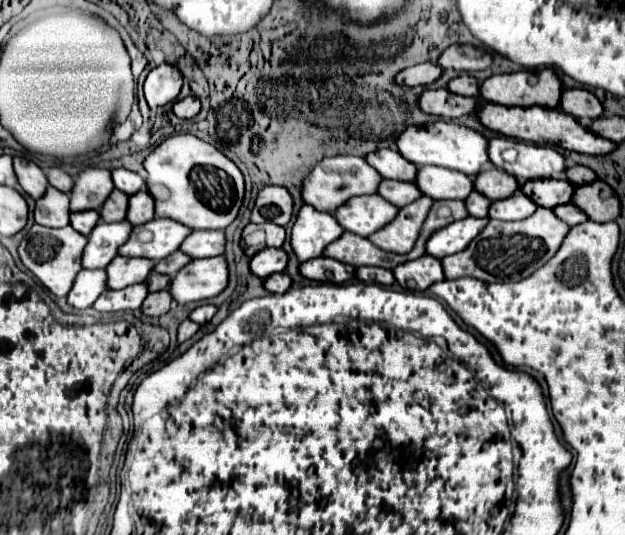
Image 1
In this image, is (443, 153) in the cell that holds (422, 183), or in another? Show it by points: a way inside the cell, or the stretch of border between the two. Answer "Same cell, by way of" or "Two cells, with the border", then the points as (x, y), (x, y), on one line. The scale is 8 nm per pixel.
Two cells, with the border (418, 168), (422, 166), (446, 167), (447, 169), (463, 172), (465, 175), (472, 176), (473, 178)

